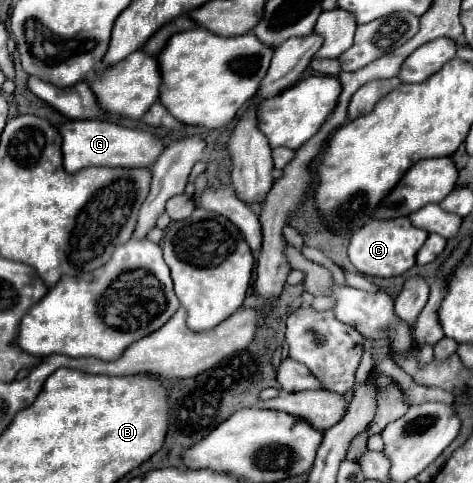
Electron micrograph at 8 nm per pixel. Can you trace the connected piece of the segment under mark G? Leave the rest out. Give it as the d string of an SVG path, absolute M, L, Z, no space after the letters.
M78 120L78 122L62 122L56 126L62 136L62 156L66 172L74 174L88 166L110 166L110 168L142 168L156 162L162 154L164 144L160 138L150 132L126 128L108 120Z

